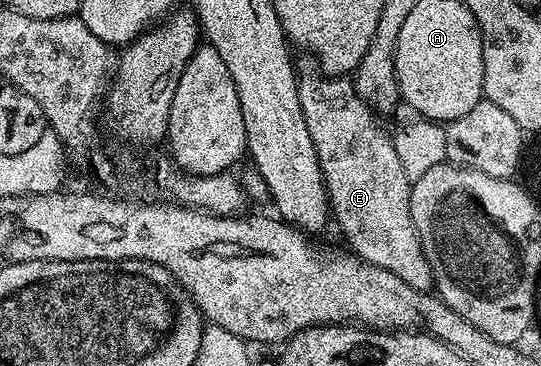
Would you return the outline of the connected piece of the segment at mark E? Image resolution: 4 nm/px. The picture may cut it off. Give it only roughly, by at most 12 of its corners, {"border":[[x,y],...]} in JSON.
{"border":[[300,67],[330,215],[360,260],[435,279],[412,180],[354,83]]}

